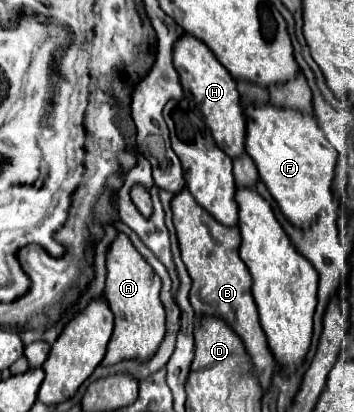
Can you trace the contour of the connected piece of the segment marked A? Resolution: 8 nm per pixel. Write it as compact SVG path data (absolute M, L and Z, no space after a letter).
M118 234L118 238L108 248L108 280L104 288L104 300L114 314L114 332L108 342L108 352L100 362L102 366L114 366L120 360L148 362L158 352L158 346L166 332L164 308L158 294L160 278L136 252L130 240L124 234Z

